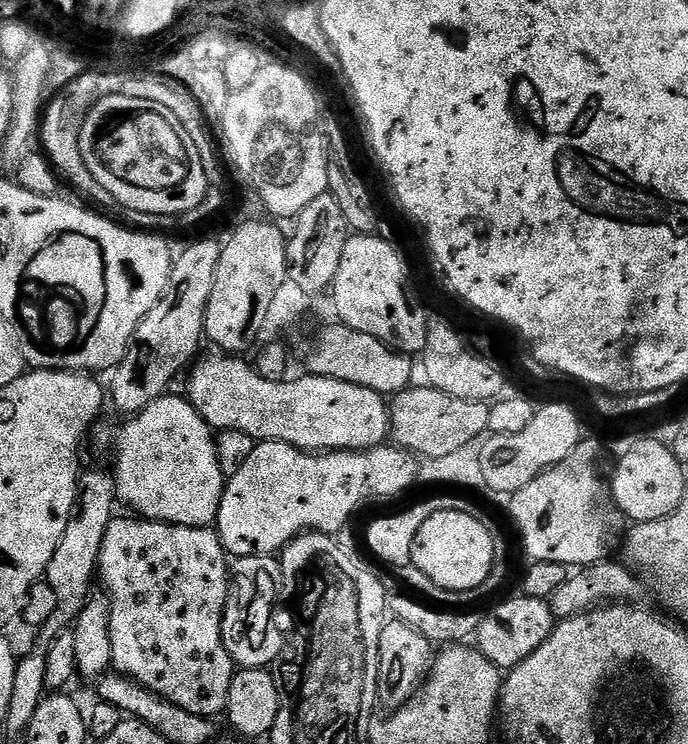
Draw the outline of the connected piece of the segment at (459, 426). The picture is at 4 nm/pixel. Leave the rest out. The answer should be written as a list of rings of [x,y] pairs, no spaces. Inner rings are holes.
[[[431,386],[416,387],[406,387],[391,397],[390,440],[393,445],[403,448],[405,452],[410,452],[417,458],[425,456],[425,461],[431,462],[438,458],[446,458],[450,454],[458,454],[458,450],[463,448],[473,447],[477,443],[475,440],[479,441],[488,432],[488,404],[450,398],[450,394],[442,394],[442,390]]]

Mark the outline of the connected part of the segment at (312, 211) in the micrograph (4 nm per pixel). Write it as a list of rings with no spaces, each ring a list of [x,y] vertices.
[[[331,194],[314,198],[314,202],[300,212],[295,224],[296,233],[288,240],[290,279],[302,288],[308,298],[314,298],[319,292],[327,293],[331,289],[338,274],[338,262],[342,262],[342,250],[346,250],[350,229]]]

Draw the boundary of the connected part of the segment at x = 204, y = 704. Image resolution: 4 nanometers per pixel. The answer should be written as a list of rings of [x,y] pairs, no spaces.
[[[113,518],[106,530],[106,538],[102,538],[102,550],[100,551],[98,580],[99,583],[104,583],[101,584],[103,591],[107,592],[108,597],[112,599],[110,622],[110,647],[114,650],[112,667],[119,675],[129,676],[131,680],[138,682],[143,688],[149,688],[154,694],[174,702],[174,706],[182,706],[182,710],[190,710],[190,714],[209,718],[219,717],[219,712],[221,715],[227,709],[230,682],[234,675],[234,665],[222,638],[222,624],[230,583],[230,557],[227,550],[222,546],[220,533],[216,531],[215,527],[191,528],[177,524],[158,524],[155,520],[143,518],[131,519]]]

